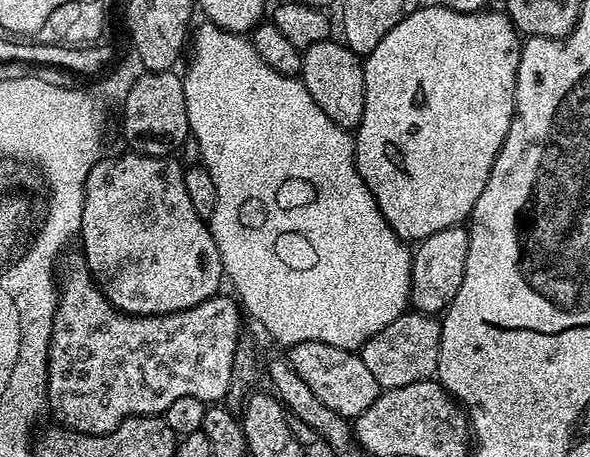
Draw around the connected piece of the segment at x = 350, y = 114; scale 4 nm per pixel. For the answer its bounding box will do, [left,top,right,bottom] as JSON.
[301,38,365,130]

